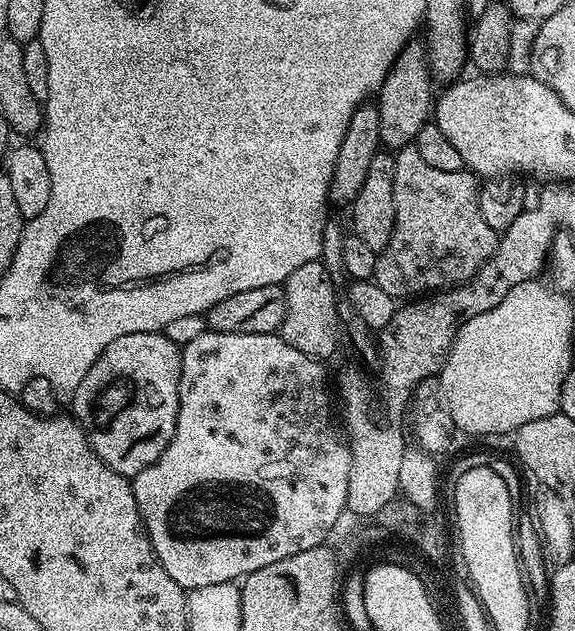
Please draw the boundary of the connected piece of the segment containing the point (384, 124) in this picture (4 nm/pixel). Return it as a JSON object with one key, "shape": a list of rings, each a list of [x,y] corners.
{"shape":[[[410,40],[403,48],[375,98],[379,112],[381,141],[393,152],[416,143],[419,128],[423,128],[426,122],[430,121],[431,111],[435,105],[435,82],[429,72],[427,46],[424,41],[417,41]]]}

